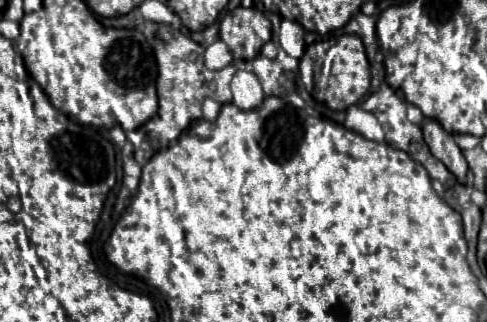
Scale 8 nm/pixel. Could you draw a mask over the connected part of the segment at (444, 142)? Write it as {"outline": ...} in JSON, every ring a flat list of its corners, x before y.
{"outline":[[426,120,422,124,422,132,424,132,424,142,428,144,430,152,456,176,460,184,466,184,468,164,462,150,454,142,454,136,448,134,436,120]]}

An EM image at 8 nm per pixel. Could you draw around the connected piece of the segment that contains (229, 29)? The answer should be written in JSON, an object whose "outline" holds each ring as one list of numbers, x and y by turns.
{"outline":[[242,8,228,12,220,22,220,40,226,42,236,60,252,60,260,48,270,40,272,24,256,8]]}

